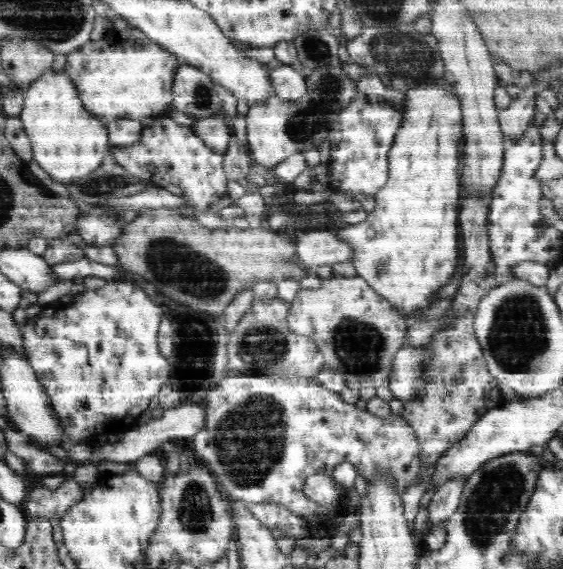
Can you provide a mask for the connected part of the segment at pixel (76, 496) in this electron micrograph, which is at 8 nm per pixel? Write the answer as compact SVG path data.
M69 477L55 491L41 485L29 489L21 508L27 519L60 520L75 503L83 499L83 495L83 489Z

